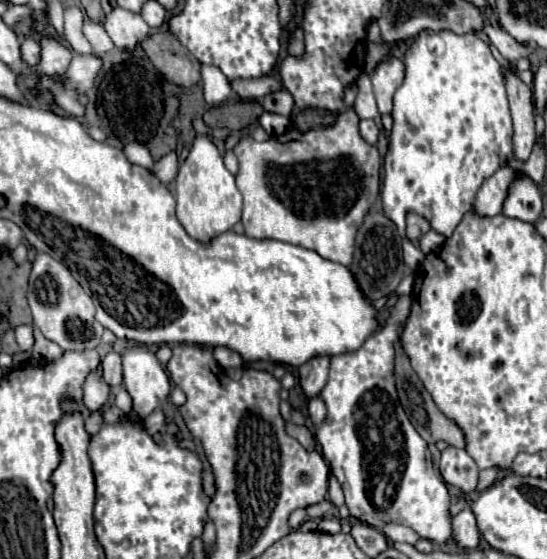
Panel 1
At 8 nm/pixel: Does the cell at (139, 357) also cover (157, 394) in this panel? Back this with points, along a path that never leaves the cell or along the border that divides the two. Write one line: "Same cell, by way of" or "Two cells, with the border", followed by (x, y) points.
Same cell, by way of (147, 389), (158, 390)

